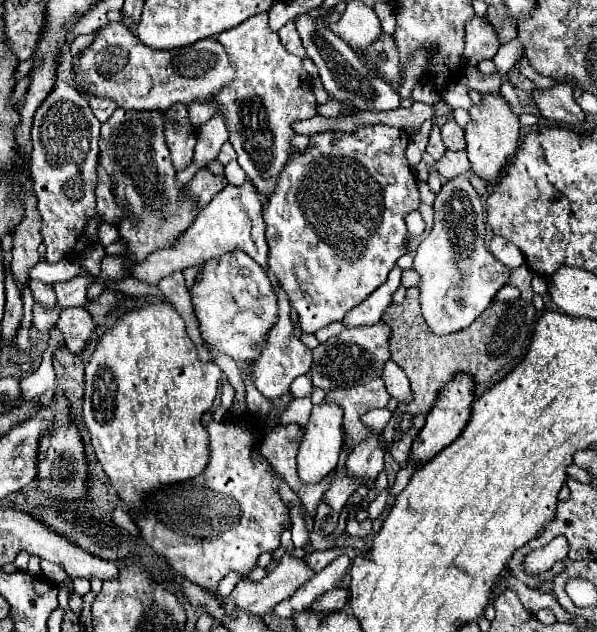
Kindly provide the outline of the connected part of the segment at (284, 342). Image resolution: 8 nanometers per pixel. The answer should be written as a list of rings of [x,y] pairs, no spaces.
[[[276,284],[276,296],[278,296],[278,320],[276,320],[276,326],[268,330],[266,340],[260,346],[260,356],[258,356],[258,360],[254,360],[250,364],[250,372],[248,372],[248,376],[250,376],[252,384],[256,386],[256,390],[268,400],[276,400],[276,398],[288,394],[292,380],[302,376],[302,374],[306,374],[310,370],[310,364],[312,364],[310,348],[306,348],[300,338],[294,336],[294,328],[292,328],[290,318],[284,318],[284,312],[288,312],[288,308],[290,308],[290,300],[286,298],[286,292],[278,284]]]

